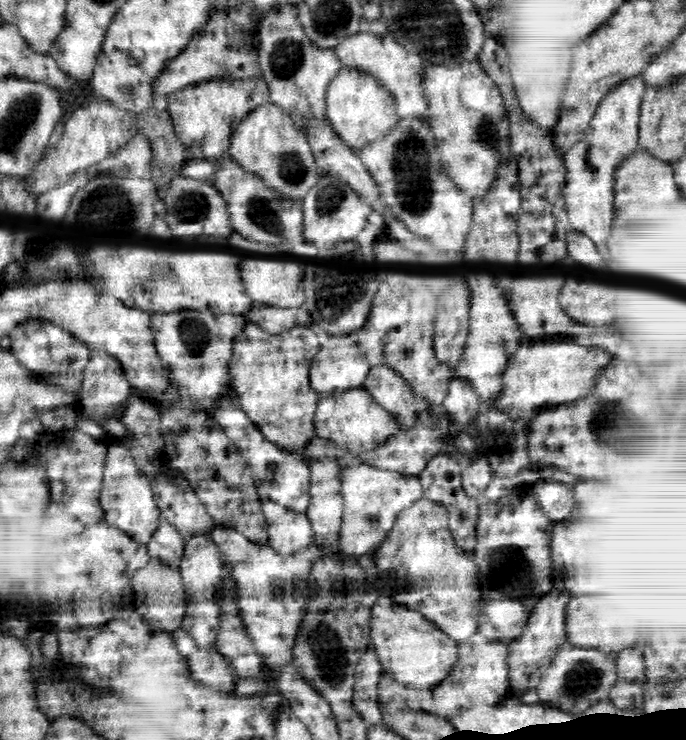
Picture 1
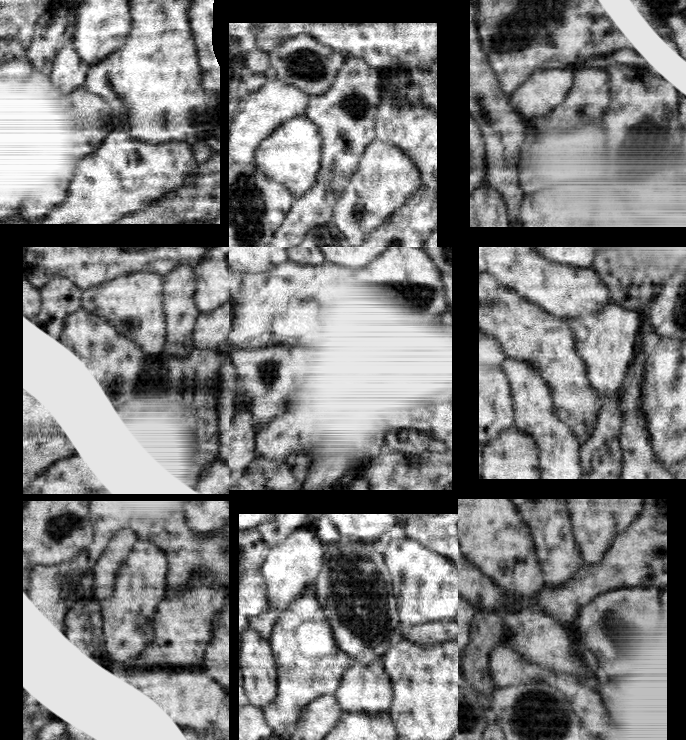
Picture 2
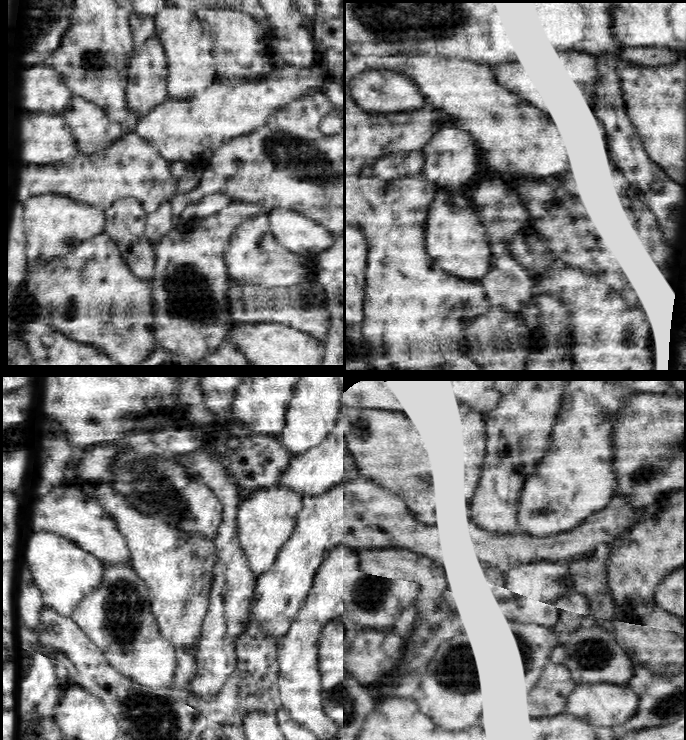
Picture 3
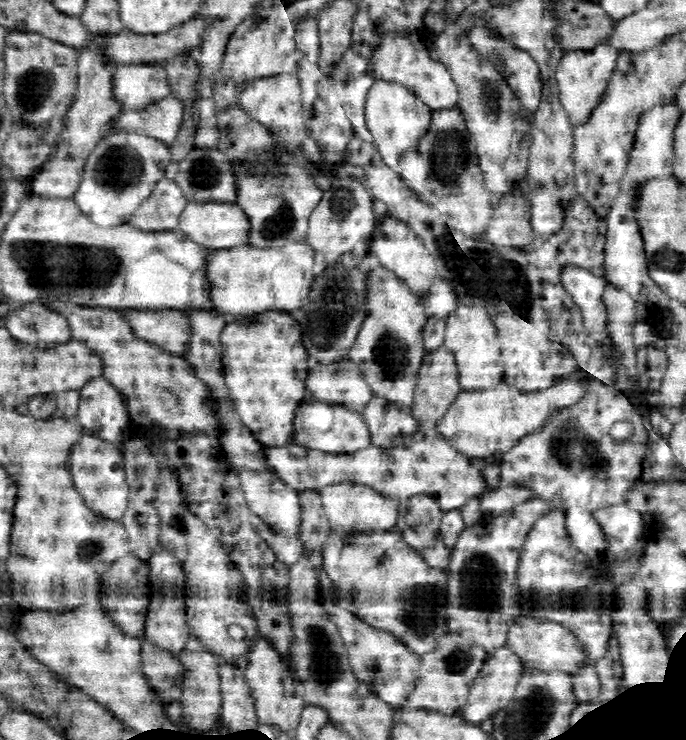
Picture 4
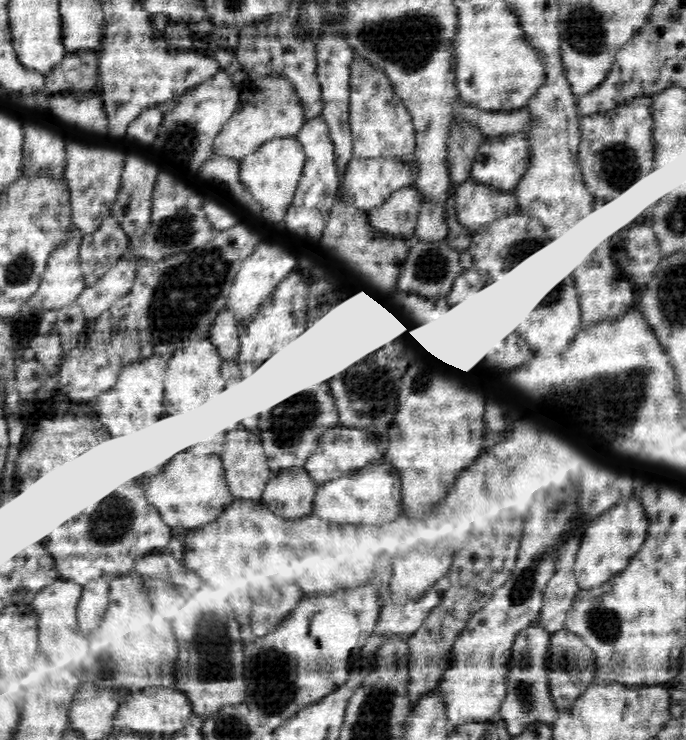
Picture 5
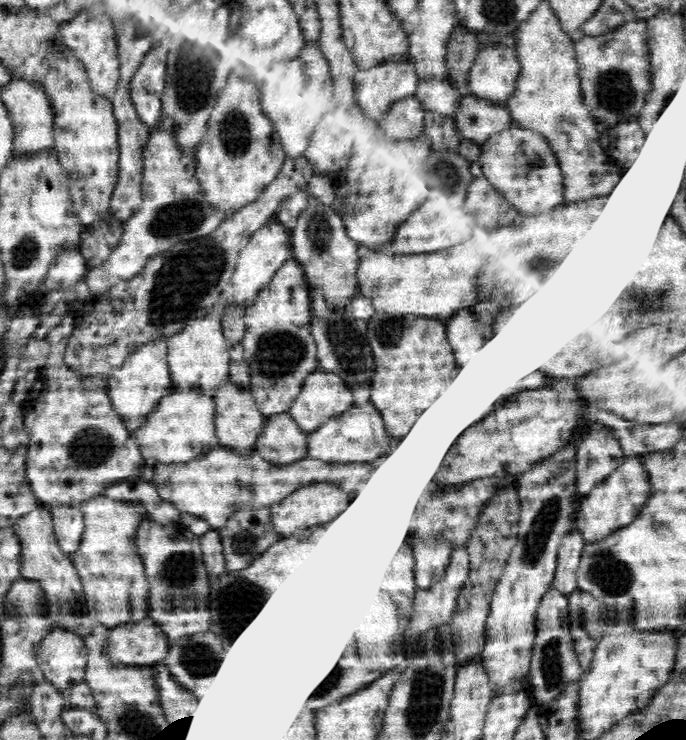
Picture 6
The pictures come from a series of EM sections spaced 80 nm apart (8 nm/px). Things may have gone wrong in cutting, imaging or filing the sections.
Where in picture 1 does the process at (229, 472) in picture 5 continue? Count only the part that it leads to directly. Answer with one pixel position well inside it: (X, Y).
(451, 324)

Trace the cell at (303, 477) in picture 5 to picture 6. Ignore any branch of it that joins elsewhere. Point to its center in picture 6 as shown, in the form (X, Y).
(282, 440)

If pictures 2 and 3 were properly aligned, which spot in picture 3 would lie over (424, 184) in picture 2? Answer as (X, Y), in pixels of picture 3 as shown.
(655, 603)

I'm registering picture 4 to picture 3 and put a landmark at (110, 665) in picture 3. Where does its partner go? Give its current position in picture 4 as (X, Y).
(407, 189)

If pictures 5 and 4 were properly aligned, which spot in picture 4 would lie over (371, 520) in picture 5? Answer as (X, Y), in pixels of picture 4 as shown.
(315, 449)

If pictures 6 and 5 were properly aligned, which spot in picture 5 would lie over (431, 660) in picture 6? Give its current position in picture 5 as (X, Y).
(389, 677)

